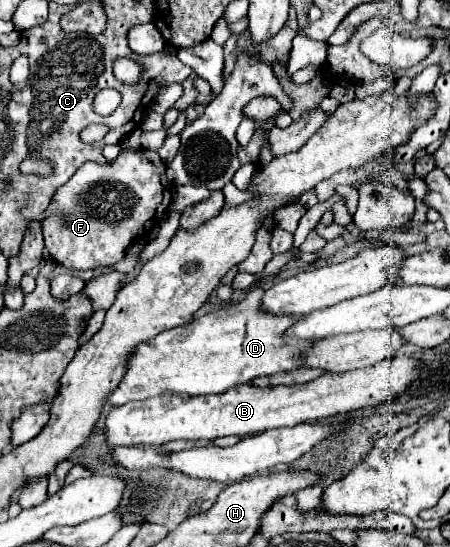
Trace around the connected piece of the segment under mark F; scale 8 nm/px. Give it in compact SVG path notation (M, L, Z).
M122 149L120 155L108 165L94 161L84 163L62 187L52 195L52 203L46 209L42 223L44 243L50 257L68 269L96 269L118 263L130 243L146 233L146 223L152 219L152 227L162 221L164 213L172 203L172 185L166 179L166 163L150 149Z

